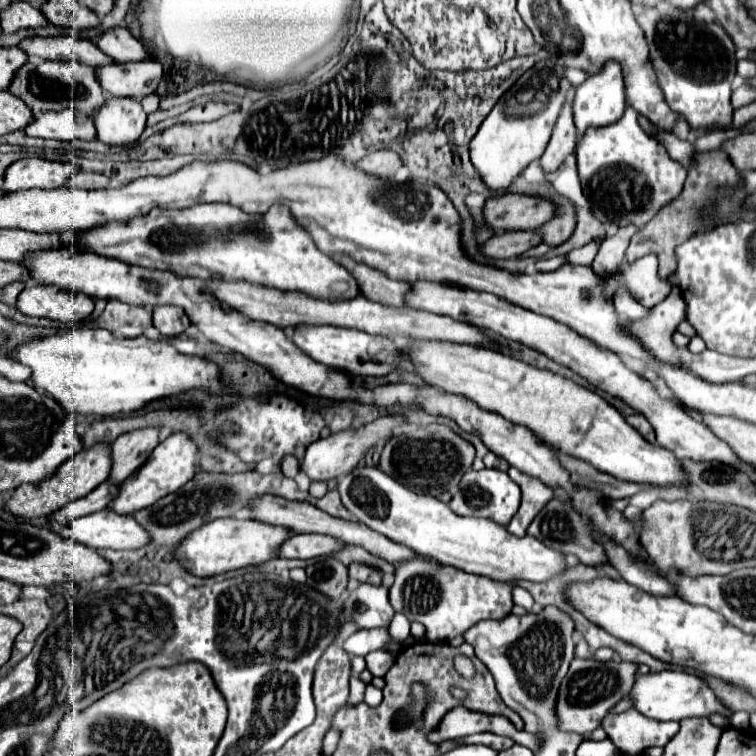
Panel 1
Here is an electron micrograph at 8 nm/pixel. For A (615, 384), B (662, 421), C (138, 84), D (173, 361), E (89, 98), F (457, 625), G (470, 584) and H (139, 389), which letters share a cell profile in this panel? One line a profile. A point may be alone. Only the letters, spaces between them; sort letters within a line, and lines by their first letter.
A B
C
D H
E
F G

